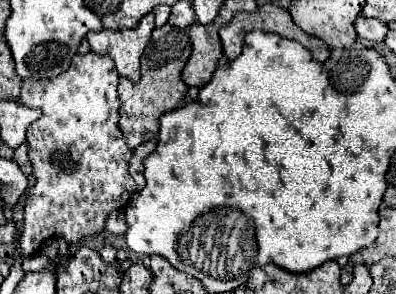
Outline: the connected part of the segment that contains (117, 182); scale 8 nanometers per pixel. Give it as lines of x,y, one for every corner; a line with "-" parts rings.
99,53
75,55
67,71
59,77
43,79
31,85
31,79
23,81
19,101
25,107
41,109
43,115
29,127
27,143
29,143
29,159
33,165
35,187
27,193
25,203
25,227
21,233
21,255
33,255
41,249
41,245
49,237
61,237
67,245
79,245
83,237
99,235
105,231
105,221
113,209
125,209
129,199
137,191
135,179
127,171
127,163
131,159
131,149
119,131
119,95
117,95
119,75
115,71
115,63
111,57

